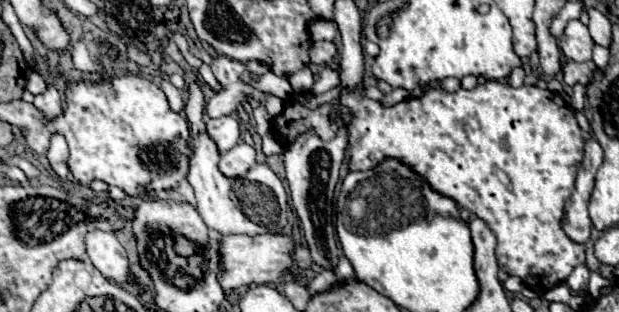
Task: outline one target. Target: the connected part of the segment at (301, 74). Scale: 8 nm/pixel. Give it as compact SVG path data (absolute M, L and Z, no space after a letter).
M306 66L306 68L298 70L294 76L290 76L288 82L290 82L290 86L292 86L296 92L300 92L300 90L302 90L302 92L308 92L308 90L312 88L312 84L314 84L314 76L312 76L310 68Z

